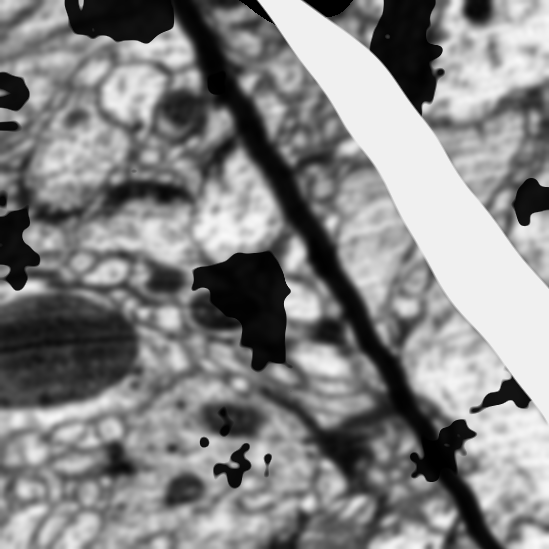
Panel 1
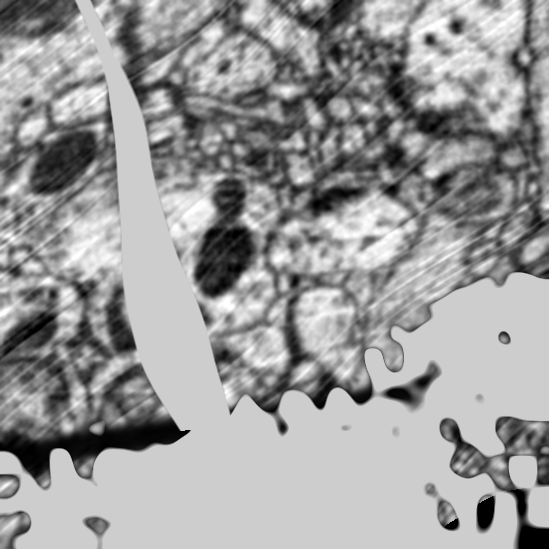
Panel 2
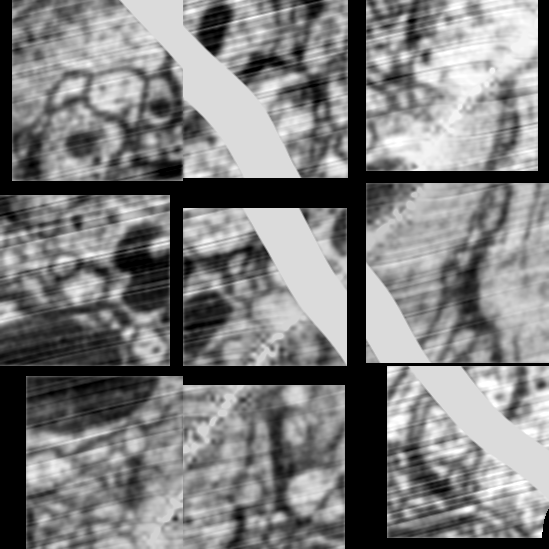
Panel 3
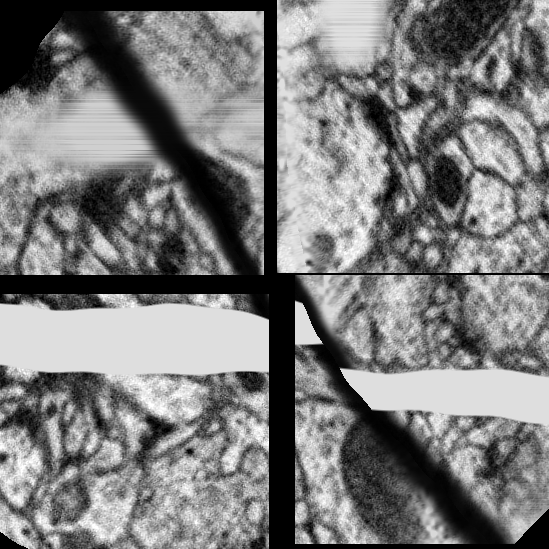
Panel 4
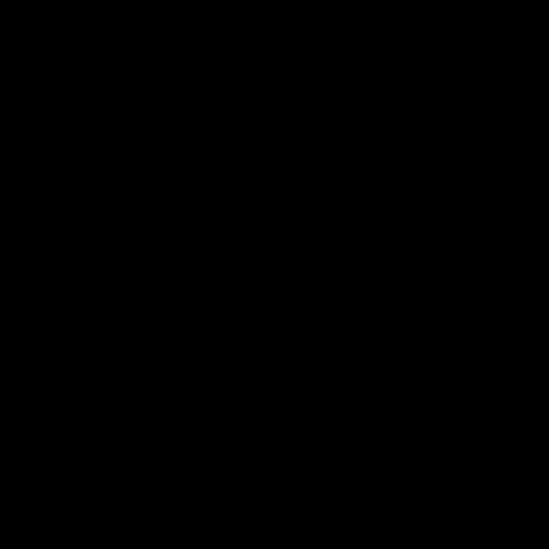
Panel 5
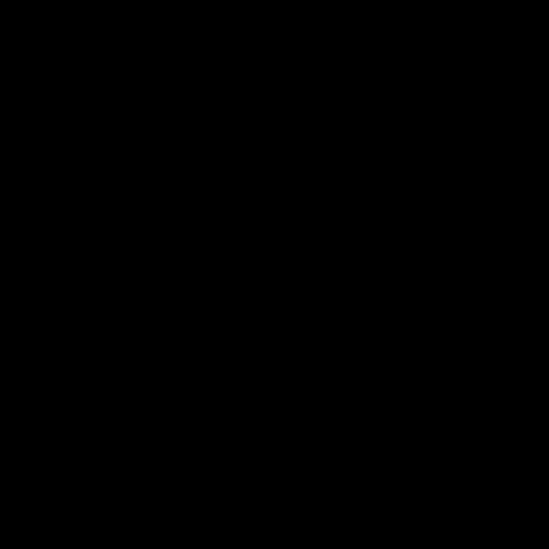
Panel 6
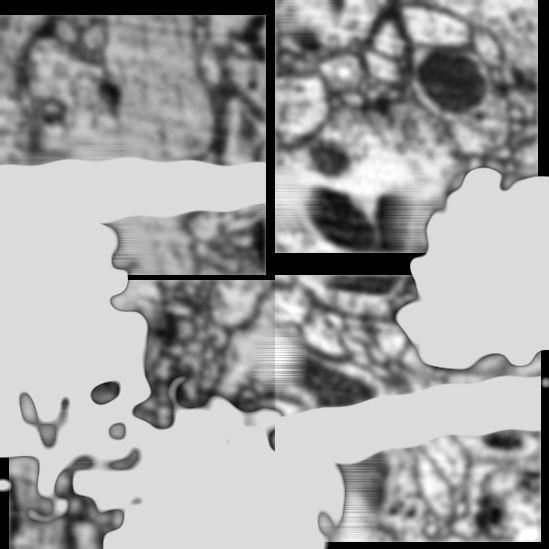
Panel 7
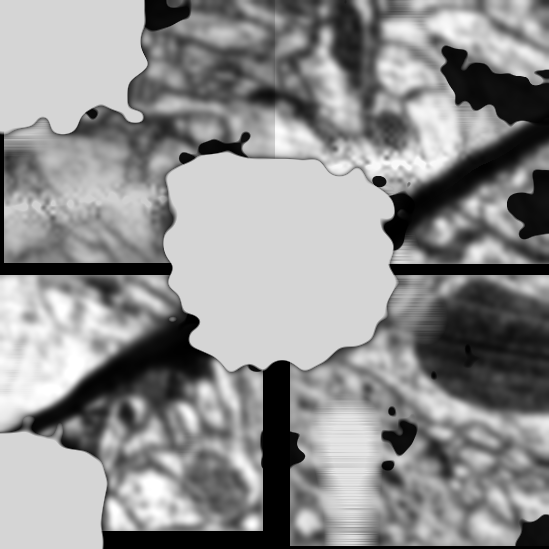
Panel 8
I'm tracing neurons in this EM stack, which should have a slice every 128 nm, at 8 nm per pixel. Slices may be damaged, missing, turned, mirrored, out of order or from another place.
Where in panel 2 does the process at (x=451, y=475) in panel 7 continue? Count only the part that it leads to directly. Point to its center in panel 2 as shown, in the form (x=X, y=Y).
(x=200, y=237)

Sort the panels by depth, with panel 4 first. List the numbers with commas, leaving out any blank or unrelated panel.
4, 8, 1, 3, 7, 2

